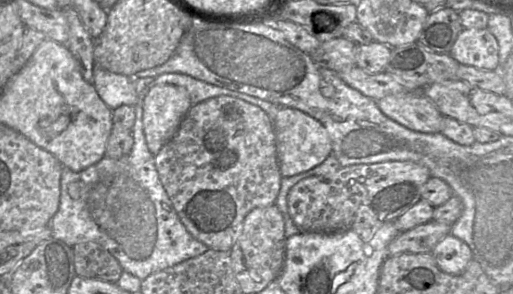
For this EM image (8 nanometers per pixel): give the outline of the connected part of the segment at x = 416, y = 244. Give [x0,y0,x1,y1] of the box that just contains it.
[388,219,451,256]

